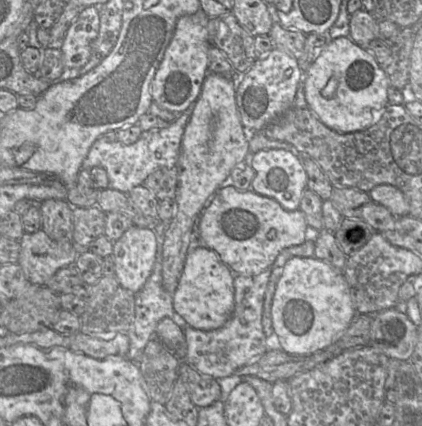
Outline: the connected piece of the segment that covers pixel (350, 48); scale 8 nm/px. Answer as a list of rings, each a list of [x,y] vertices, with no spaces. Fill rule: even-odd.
[[[349,36],[332,39],[306,67],[303,77],[308,108],[327,127],[340,133],[365,130],[374,125],[389,104],[388,76],[375,57]]]

